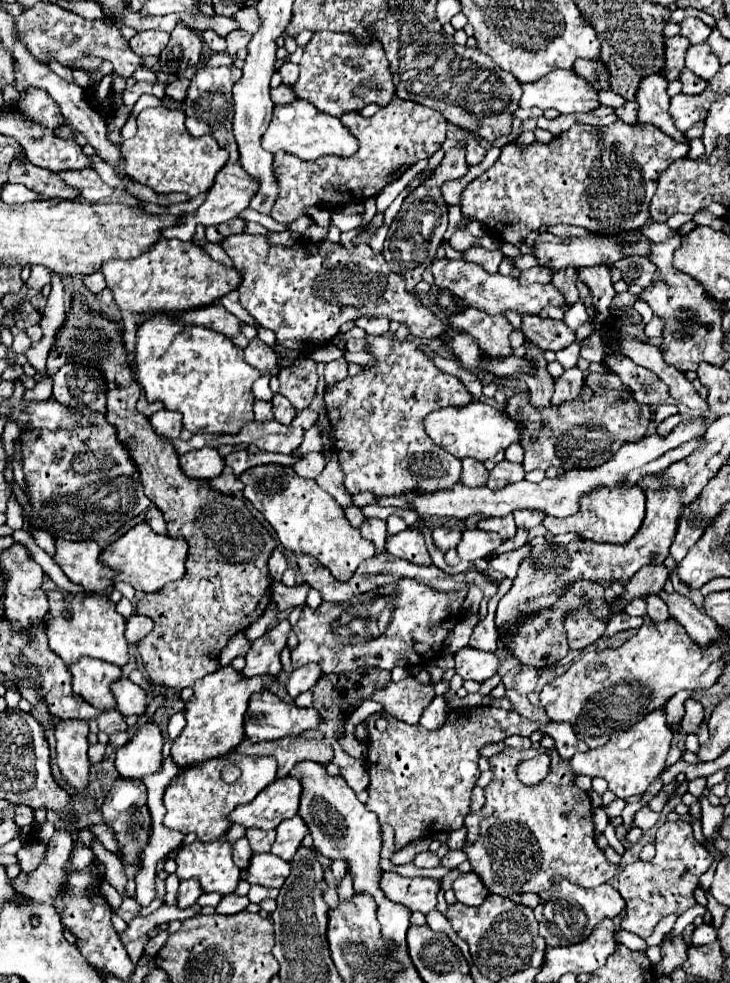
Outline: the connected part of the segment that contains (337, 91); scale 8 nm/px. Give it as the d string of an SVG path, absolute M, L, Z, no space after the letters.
M315 33L305 47L299 69L299 79L293 85L295 95L299 99L311 101L319 111L333 117L341 117L347 111L361 111L369 103L379 103L385 107L395 93L385 51L381 45L377 45L377 41L369 45L357 45L353 37L345 33Z

